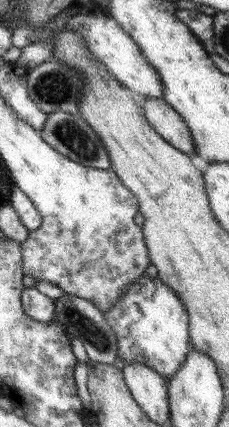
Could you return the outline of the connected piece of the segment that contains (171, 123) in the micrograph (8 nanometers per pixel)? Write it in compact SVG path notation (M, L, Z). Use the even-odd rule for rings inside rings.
M147 98L145 101L145 116L149 124L169 143L173 148L191 156L196 152L191 131L183 117L161 98Z

